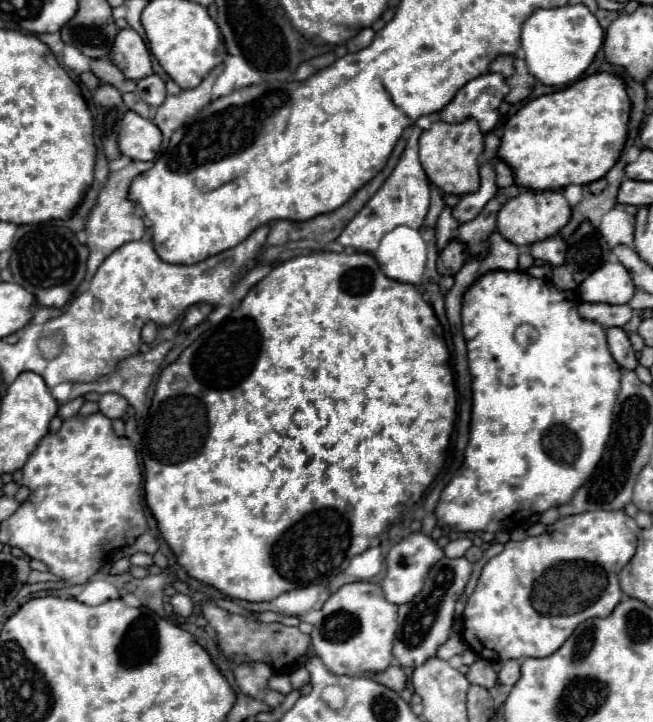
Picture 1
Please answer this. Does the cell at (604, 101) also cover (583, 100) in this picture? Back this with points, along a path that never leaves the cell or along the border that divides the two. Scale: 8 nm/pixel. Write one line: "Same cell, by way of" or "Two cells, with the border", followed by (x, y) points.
Same cell, by way of (598, 103)

